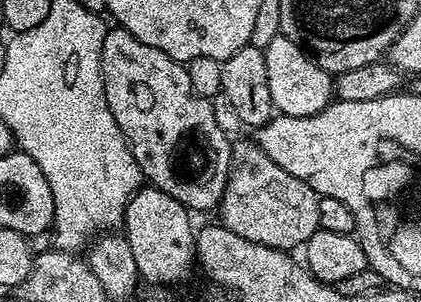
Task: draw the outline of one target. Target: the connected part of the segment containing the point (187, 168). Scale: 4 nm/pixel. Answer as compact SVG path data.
M117 26L105 33L100 59L102 60L103 91L106 92L106 102L110 106L110 112L114 114L114 120L118 122L119 128L122 130L123 135L126 136L135 162L143 172L145 179L151 185L158 187L168 195L179 200L189 211L197 212L196 210L210 209L213 211L219 205L221 196L225 192L225 186L228 183L228 176L234 157L234 148L231 140L229 142L219 120L216 118L216 112L212 106L214 104L207 98L197 97L193 92L193 84L190 83L187 67L181 62L174 61L172 57L166 56L161 49L153 48L148 44L142 44L129 30Z

